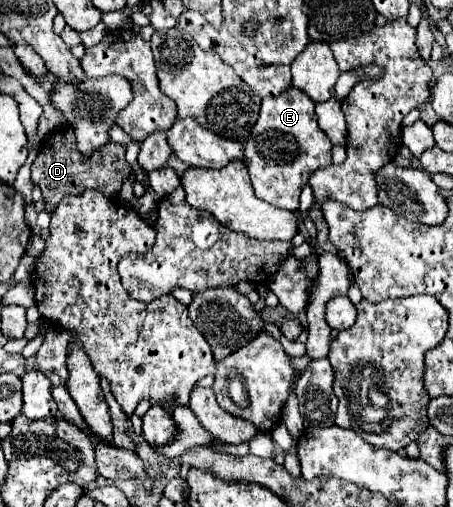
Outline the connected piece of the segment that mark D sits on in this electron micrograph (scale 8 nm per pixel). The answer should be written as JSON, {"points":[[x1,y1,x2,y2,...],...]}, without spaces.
{"points":[[62,126,54,132,50,132,40,146,40,154,32,164,32,182,40,186,44,200,46,200,46,212,52,212,58,202,64,196,70,194,80,194,86,188,96,188,100,190,104,196,112,198,122,182,128,178,128,174,132,172,132,168,128,166,124,154,126,148,122,144,106,144,106,148,100,148,98,152,94,152,94,156,90,156,90,160,82,160,82,156,78,156,78,142,74,140,74,132,70,132,70,128]]}

